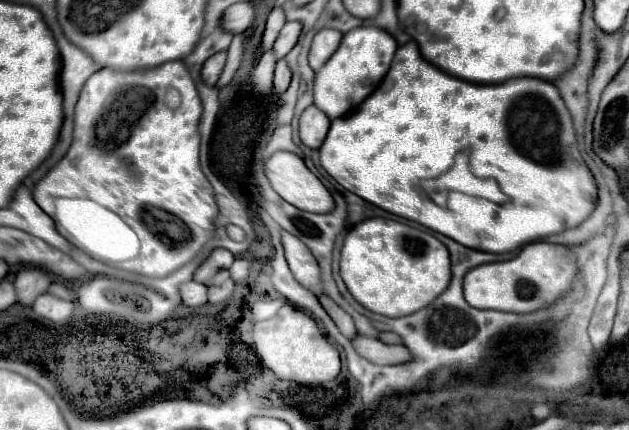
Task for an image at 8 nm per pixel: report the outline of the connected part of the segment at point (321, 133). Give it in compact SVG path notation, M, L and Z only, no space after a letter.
M309 106L299 118L299 136L301 142L309 148L319 148L329 132L331 120L317 106Z

